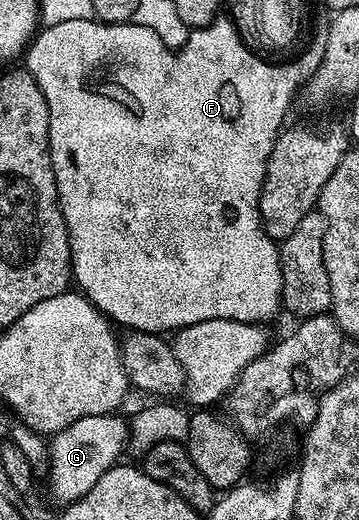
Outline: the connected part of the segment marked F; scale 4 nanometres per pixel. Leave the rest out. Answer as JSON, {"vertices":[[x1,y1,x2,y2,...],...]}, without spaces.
{"vertices":[[218,16,218,17,216,17,216,19,215,19,215,20,213,20,213,22,211,22,211,23,210,23,210,24,209,24,209,26,202,26,202,27,199,27,199,28,196,28,196,29,193,29,193,30,192,30,192,31,191,31,191,34,190,34,190,36,189,36,189,38,188,38,188,39,187,39,187,40,186,40,186,42,185,42,185,44,184,44,184,46,183,46,183,47,181,47,181,48,180,48,180,49,177,49,177,50,175,50,175,49,172,49,172,48,170,48,170,47,167,47,167,46,166,46,166,44,164,44,164,43,163,43,163,42,162,42,162,40,160,40,160,39,159,39,159,38,158,38,158,36,156,36,156,35,155,35,155,34,154,34,154,32,152,32,152,31,150,31,150,29,148,29,148,28,144,28,144,27,139,27,139,26,138,26,138,24,134,24,134,23,133,23,133,22,131,22,131,21,130,21,130,22,102,22,102,21,99,21,99,20,93,20,93,19,84,19,84,20,71,20,71,21,63,21,63,23,62,23,62,24,54,24,54,25,53,25,53,26,44,26,44,27,43,27,43,29,41,29,41,30,40,30,40,31,39,31,39,33,37,33,37,34,36,34,36,35,35,35,35,37,33,37,33,39,32,39,32,41,31,41,31,42,29,42,29,43,28,43,28,45,27,45,27,47,26,47,26,59,27,59,27,58,28,58,28,63,26,63,26,69,27,69,27,71,28,71,28,73,30,73,30,74,32,74,32,75,33,75,33,76,34,76,34,80,35,80,35,81,36,81,36,83,37,83,37,84,38,84,38,88,42,88,42,96,46,96,46,108,47,108,47,109,48,109,48,151,49,151,49,152,50,152,50,156,51,156,51,157,52,157,52,167,53,167,53,168,54,168,54,176,55,176,55,177,56,177,56,187,57,187,57,188,58,188,58,196,59,196,59,197,60,197,60,211,61,211,61,212,62,212,62,216,63,216,63,217,64,217,64,219,65,219,65,220,66,220,66,228,67,228,67,229,68,229,68,239,69,239,69,240,70,240,70,252,71,252,71,253,72,253,72,276,73,276,73,279,74,279,74,282,75,282,75,285,77,285,77,284,78,284,78,285,80,285,80,286,81,286,81,287,80,287,80,286,77,286,77,287,79,287,79,289,80,289,80,290,81,290,81,291,82,291,82,293,83,293,83,295,84,295,84,297,85,297,85,298,87,298,87,299,88,299,88,301,89,301,89,302,91,302,91,303,92,303,92,305,93,305,93,306,95,306,95,307,96,307,96,309,97,309,97,310,99,310,99,311,100,311,100,313,101,313,101,314,103,314,103,315,104,315,104,317,105,317,105,318,107,318,107,319,109,319,109,320,111,320,111,321,112,321,112,322,113,322,113,323,115,323,115,325,116,325,116,326,117,326,117,327,120,327,120,326,129,326,129,327,128,327,128,328,127,328,127,329,128,329,128,330,129,330,129,331,132,331,132,332,139,332,139,333,141,333,141,334,159,334,159,335,161,335,161,336,164,336,164,335,167,335,167,333,166,333,166,332,167,332,167,330,169,330,169,332,175,332,175,331,178,331,178,330,182,330,182,329,184,329,184,327,185,327,185,326,193,326,193,325,194,325,194,324,195,324,195,322,201,322,201,321,202,321,202,320,238,320,238,321,239,321,239,322,255,322,255,323,257,323,257,324,268,324,268,321,270,321,270,320,271,320,271,318,272,318,272,317,274,317,274,316,275,316,275,314,276,314,276,313,278,313,278,312,279,312,279,313,281,313,281,310,282,310,282,303,281,303,281,300,280,300,280,293,281,293,281,292,282,292,282,268,281,268,281,267,280,267,280,248,279,248,279,245,278,245,278,242,277,242,277,239,274,239,274,238,271,238,271,236,269,236,269,235,268,235,268,234,267,234,267,232,265,232,265,231,264,231,264,225,263,225,263,224,262,224,262,220,261,220,261,219,260,219,260,193,261,193,261,192,262,192,262,184,263,184,263,183,264,183,264,177,265,177,265,176,266,176,266,164,267,164,267,163,268,163,268,161,269,161,269,160,270,160,270,152,271,152,271,151,272,151,272,149,273,149,273,148,274,148,274,144,275,144,275,143,276,143,276,137,277,137,277,136,278,136,278,135,280,135,280,131,281,131,281,130,283,130,283,129,285,129,285,126,286,126,286,121,285,121,285,122,284,122,284,117,286,117,286,116,287,116,287,114,288,114,288,109,290,109,290,108,291,108,291,106,292,106,292,101,294,101,294,100,295,100,295,98,296,98,296,93,298,93,298,92,299,92,299,90,302,90,302,87,303,87,303,86,304,86,304,85,305,85,305,83,307,83,307,81,308,81,308,79,309,79,309,78,311,78,311,77,312,77,312,73,313,73,313,72,315,72,315,70,317,70,317,69,318,69,318,67,320,67,320,59,319,59,319,57,316,57,316,56,313,56,313,58,300,58,300,59,298,59,298,60,297,60,297,62,288,62,288,63,286,63,286,64,285,64,285,66,271,66,271,65,274,65,274,64,273,64,273,63,272,63,272,62,271,62,271,61,268,61,268,60,265,60,265,59,262,59,262,58,260,58,260,57,259,57,259,55,258,55,258,54,256,54,256,53,252,53,252,52,251,52,251,51,250,51,250,50,249,50,249,49,248,49,248,48,247,48,247,47,246,47,246,46,245,46,245,44,244,44,244,42,243,42,243,41,242,41,242,40,241,40,241,39,240,39,240,36,239,36,239,32,238,32,238,31,237,31,237,30,236,30,236,28,235,28,235,24,234,24,234,23,232,23,232,19,230,19,230,17,228,17,228,16]]}

